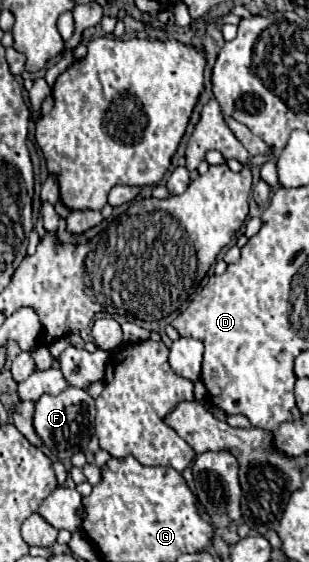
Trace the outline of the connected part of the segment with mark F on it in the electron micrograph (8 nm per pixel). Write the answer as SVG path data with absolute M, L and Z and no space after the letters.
M67 387L59 395L43 395L35 403L33 427L39 439L43 441L43 445L57 459L63 461L79 451L85 453L91 435L95 433L95 401L85 389L77 389L77 387Z

